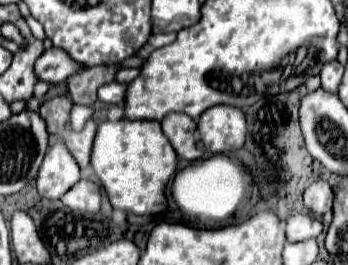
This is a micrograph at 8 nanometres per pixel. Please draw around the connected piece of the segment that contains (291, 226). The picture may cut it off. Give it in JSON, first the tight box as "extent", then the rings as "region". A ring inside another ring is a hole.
{"extent":[286,214,324,242],"region":[[[294,214],[286,222],[286,236],[288,236],[288,242],[300,242],[300,240],[316,238],[322,232],[322,228],[324,228],[322,222],[316,218]]]}

